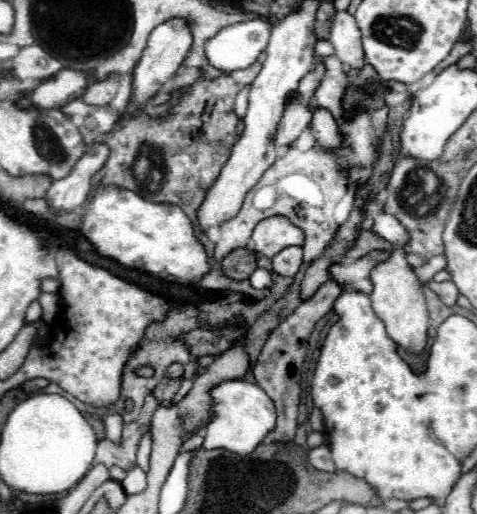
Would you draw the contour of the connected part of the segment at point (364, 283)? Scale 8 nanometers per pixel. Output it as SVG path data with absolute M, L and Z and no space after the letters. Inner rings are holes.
M372 250L366 256L358 258L354 264L334 264L330 268L330 274L338 284L346 288L370 294L372 290L370 272L374 270L374 266L378 266L378 262L382 260L382 254L384 254L382 250Z

